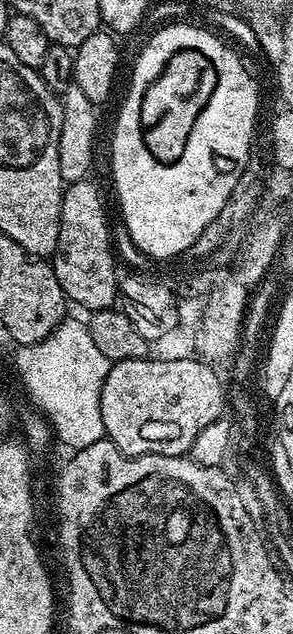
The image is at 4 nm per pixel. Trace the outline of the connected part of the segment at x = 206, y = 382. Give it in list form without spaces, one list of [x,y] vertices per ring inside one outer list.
[[[130,359],[112,363],[101,389],[101,421],[106,438],[128,457],[181,455],[191,450],[197,433],[223,414],[225,383],[209,363],[191,359]]]

